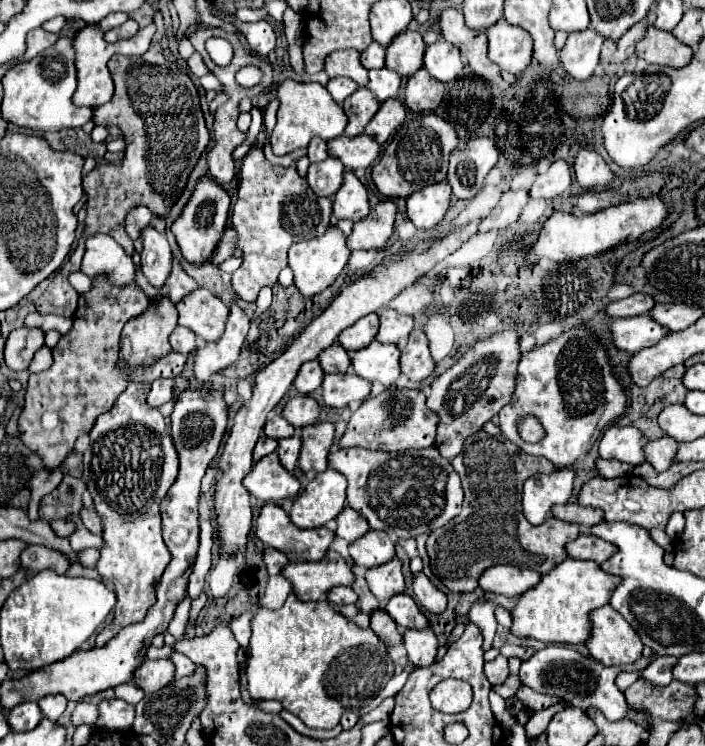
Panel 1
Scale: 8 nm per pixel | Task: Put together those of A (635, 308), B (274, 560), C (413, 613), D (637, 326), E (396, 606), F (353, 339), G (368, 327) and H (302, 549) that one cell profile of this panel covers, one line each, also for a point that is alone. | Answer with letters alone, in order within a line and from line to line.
A
B
C E
D
F G
H

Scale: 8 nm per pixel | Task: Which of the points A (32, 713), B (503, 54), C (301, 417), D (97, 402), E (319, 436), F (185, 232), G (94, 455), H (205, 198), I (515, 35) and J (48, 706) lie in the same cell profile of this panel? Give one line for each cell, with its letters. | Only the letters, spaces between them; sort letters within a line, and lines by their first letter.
A
B I
C
D
E
F H
G
J

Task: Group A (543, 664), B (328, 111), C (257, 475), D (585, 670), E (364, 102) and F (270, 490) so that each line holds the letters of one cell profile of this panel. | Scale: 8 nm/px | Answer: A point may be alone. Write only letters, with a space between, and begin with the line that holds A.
A D
B
C F
E

